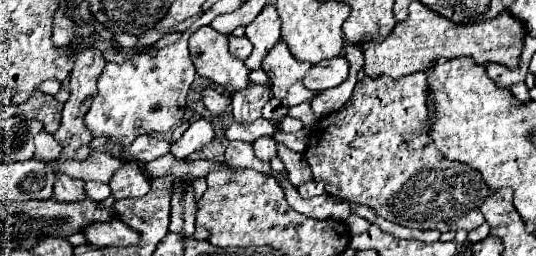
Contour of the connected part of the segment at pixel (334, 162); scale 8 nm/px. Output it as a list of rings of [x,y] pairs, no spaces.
[[[421,71],[399,79],[387,75],[375,79],[365,75],[359,79],[351,99],[311,127],[305,159],[311,165],[313,179],[325,181],[329,195],[341,197],[347,203],[367,205],[387,221],[417,229],[437,229],[441,233],[459,229],[473,231],[485,223],[479,207],[487,199],[489,187],[479,171],[449,161],[437,151],[427,125],[427,75]]]

